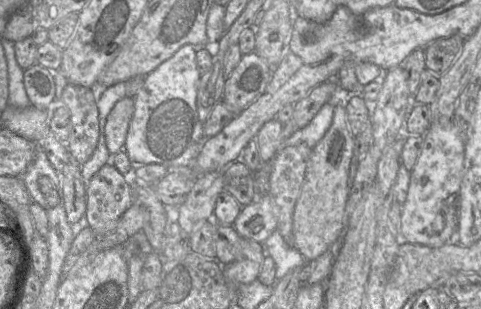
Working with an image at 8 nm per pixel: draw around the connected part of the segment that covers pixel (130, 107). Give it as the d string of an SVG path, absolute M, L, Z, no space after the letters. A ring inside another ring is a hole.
M124 97L109 113L105 125L105 143L111 155L124 149L134 109L134 97Z

